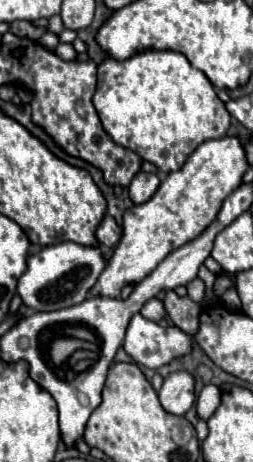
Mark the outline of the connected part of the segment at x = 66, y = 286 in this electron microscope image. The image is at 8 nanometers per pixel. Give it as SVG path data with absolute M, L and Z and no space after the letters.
M75 242L43 246L31 252L31 256L27 258L27 270L17 280L17 294L27 308L33 308L37 312L63 310L81 304L89 296L103 268L105 260L99 248L87 248Z

